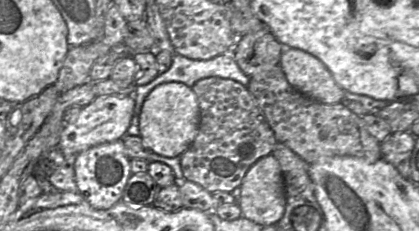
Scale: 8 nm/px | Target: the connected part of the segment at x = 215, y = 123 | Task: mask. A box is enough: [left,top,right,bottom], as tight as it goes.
[181,77,278,193]

